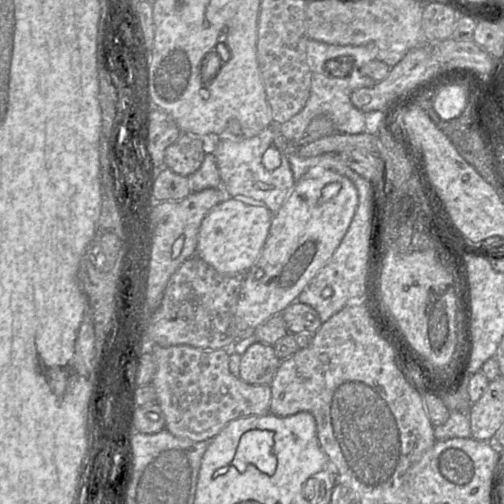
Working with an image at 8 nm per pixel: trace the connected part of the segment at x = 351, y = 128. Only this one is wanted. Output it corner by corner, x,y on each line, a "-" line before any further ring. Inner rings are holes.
308,40
307,43
307,59
311,69
311,87
309,97
303,109
294,115
287,122
279,125
279,132
287,142
299,140
310,124
311,120
318,115
326,115
336,125
338,132
346,132
351,134
360,134
365,132
365,114
357,109
351,102
351,93
363,87
372,87
376,82
374,79
362,73
362,67
367,63
378,60
386,63
390,68
399,63
406,52
396,52
389,49
380,49
374,43
360,46
345,46
337,44
327,44
322,41

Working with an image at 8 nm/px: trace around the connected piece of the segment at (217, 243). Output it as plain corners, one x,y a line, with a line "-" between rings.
246,196
218,203
205,217
196,253
219,273
246,273
257,261
269,233
272,212
264,201

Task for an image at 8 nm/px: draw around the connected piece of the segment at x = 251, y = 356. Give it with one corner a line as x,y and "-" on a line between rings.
256,342
242,355
238,378
251,385
270,385
280,362
273,345

